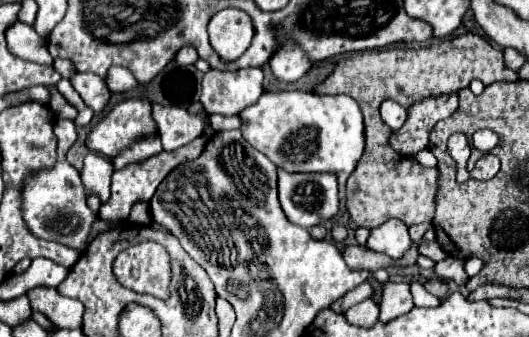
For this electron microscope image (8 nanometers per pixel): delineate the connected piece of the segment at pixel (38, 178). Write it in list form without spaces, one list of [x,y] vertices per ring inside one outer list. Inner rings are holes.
[[[57,120],[54,133],[58,145],[56,150],[56,166],[36,170],[22,182],[22,218],[28,230],[42,240],[54,240],[66,244],[78,252],[84,252],[86,238],[96,216],[90,212],[84,196],[84,188],[80,182],[80,174],[74,166],[66,162],[68,148],[76,142],[76,126],[73,120]]]

